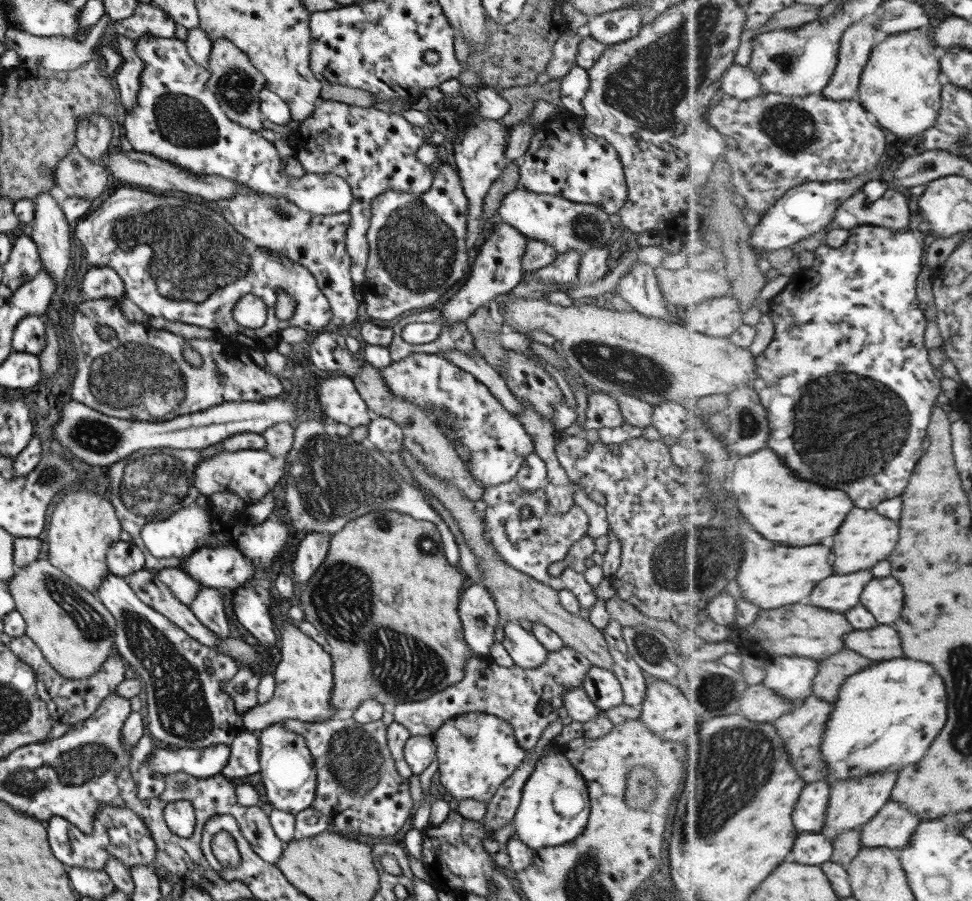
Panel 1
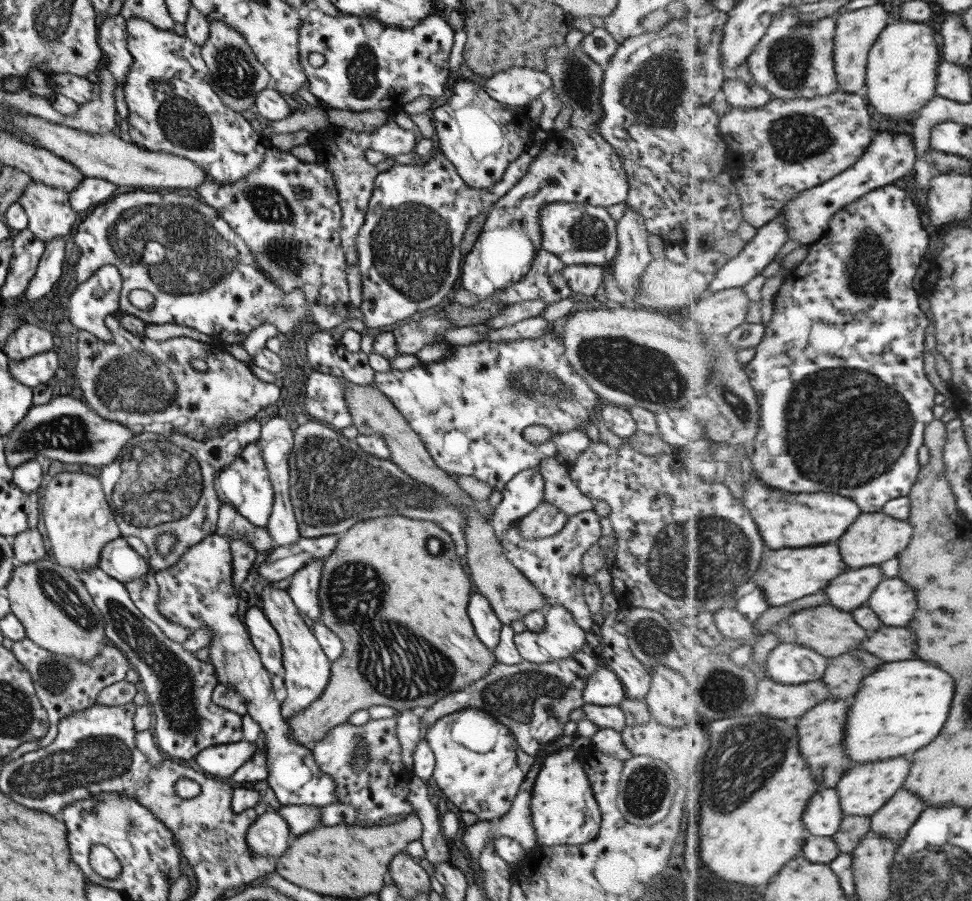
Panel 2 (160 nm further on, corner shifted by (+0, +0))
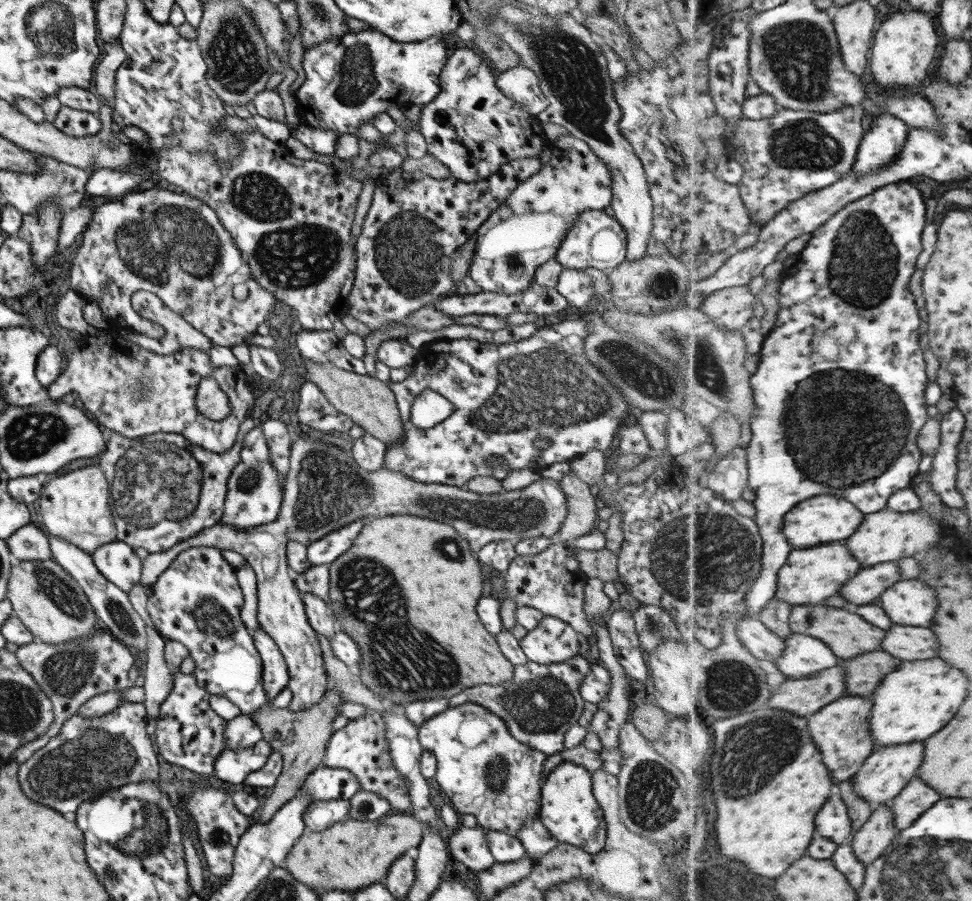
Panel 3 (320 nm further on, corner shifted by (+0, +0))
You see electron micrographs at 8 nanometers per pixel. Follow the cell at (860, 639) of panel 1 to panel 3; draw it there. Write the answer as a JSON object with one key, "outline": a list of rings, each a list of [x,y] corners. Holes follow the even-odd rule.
{"outline":[[[893,626],[883,640],[883,650],[901,660],[927,660],[939,656],[939,642],[931,628]]]}

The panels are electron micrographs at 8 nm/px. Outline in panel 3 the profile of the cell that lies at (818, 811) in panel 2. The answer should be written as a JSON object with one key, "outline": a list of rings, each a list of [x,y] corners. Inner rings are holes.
{"outline":[[[838,790],[831,795],[831,802],[827,802],[819,812],[817,822],[819,822],[821,837],[832,838],[833,842],[840,845],[853,833],[854,826],[849,816],[848,806]]]}

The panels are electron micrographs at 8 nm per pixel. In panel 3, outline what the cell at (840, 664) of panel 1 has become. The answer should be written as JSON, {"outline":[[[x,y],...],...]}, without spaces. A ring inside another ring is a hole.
{"outline":[[[871,652],[859,658],[853,658],[847,664],[841,662],[839,665],[844,666],[847,674],[847,692],[867,696],[867,694],[873,694],[881,686],[883,678],[895,672],[899,664],[901,660],[891,656],[889,652]]]}

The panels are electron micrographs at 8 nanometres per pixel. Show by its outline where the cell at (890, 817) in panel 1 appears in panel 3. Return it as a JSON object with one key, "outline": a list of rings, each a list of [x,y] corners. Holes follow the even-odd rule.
{"outline":[[[915,777],[891,802],[899,832],[909,828],[941,798],[938,790],[932,789],[921,777]]]}

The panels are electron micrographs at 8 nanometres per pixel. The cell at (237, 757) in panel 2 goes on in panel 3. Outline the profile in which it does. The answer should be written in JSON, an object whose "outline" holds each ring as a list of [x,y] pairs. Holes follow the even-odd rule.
{"outline":[[[263,739],[258,740],[253,747],[245,749],[225,748],[213,763],[214,775],[229,782],[229,784],[242,784],[250,772],[255,772],[266,764],[266,760],[273,752]]]}

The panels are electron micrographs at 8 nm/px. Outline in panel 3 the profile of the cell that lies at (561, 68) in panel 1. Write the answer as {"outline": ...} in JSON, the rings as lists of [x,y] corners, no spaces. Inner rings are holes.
{"outline":[[[519,64],[498,73],[495,82],[503,96],[518,102],[531,116],[535,117],[548,105],[538,87],[538,78]]]}

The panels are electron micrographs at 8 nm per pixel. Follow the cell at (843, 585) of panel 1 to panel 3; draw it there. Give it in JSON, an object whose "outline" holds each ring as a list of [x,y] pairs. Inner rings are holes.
{"outline":[[[898,561],[865,568],[855,578],[851,578],[851,582],[847,582],[847,588],[843,588],[843,596],[853,604],[869,604],[883,596],[883,592],[893,584],[902,581],[899,570]]]}

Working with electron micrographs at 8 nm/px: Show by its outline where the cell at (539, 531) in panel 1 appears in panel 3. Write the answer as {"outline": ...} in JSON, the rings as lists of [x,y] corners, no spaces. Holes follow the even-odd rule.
{"outline":[[[595,526],[587,534],[578,536],[570,542],[555,542],[547,545],[537,554],[529,556],[516,555],[508,564],[502,576],[504,578],[504,594],[508,596],[517,607],[530,606],[541,612],[541,615],[565,622],[577,633],[589,638],[593,633],[583,613],[583,589],[588,577],[581,572],[578,562],[574,559],[574,550],[599,550],[603,548],[603,533],[599,533]]]}

